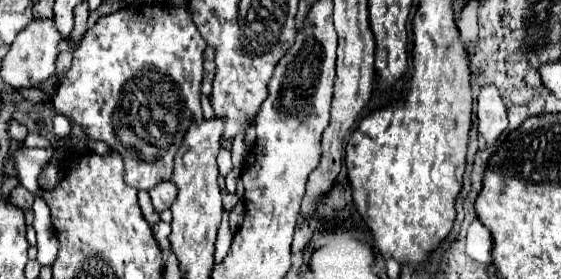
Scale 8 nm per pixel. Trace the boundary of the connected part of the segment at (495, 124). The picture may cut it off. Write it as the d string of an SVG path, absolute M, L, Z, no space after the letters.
M486 86L478 94L478 136L486 146L496 144L502 132L508 128L506 106L494 86Z

